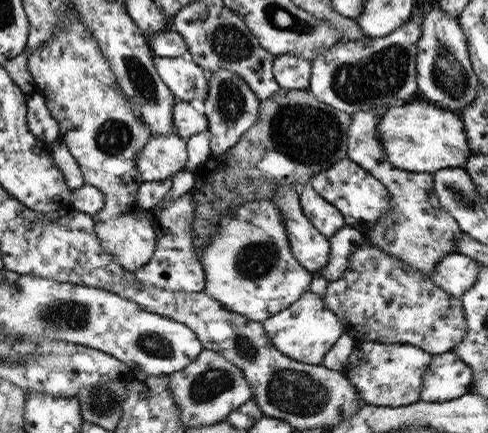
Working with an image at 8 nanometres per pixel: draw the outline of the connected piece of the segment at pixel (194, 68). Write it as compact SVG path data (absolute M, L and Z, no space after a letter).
M155 56L155 66L167 89L175 94L175 99L189 103L195 99L205 100L209 97L210 79L206 78L205 71L190 57Z

